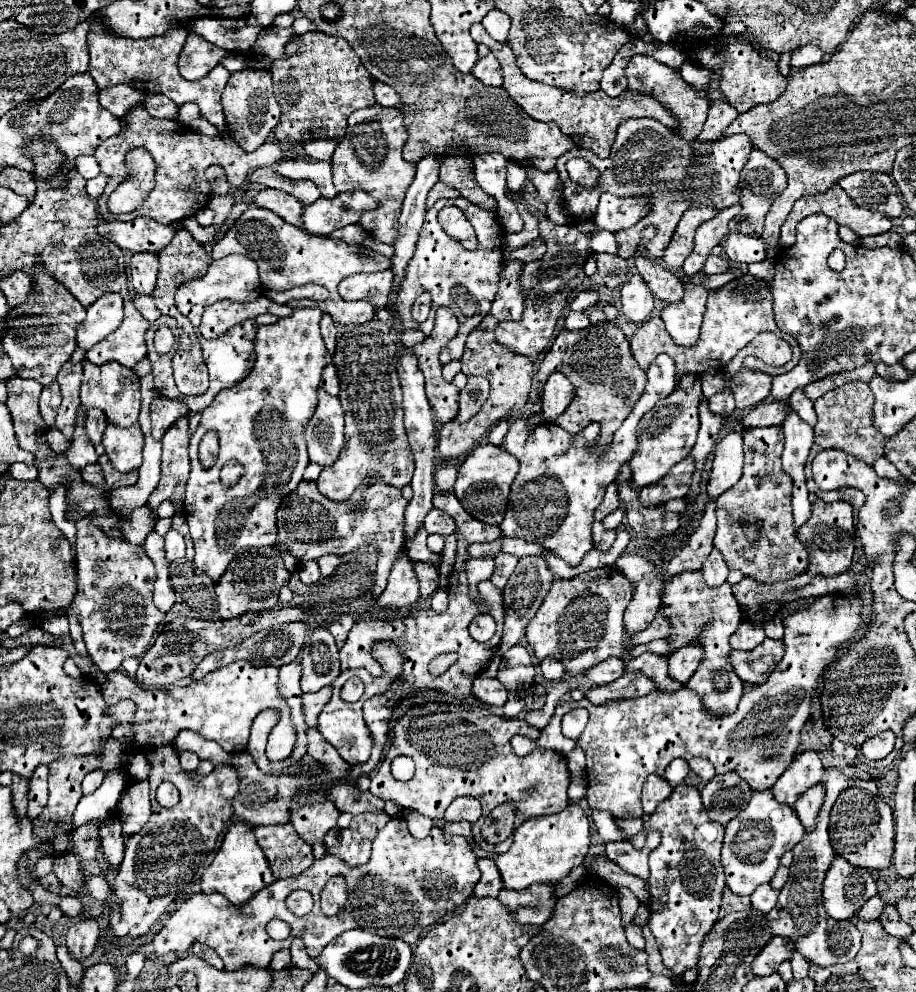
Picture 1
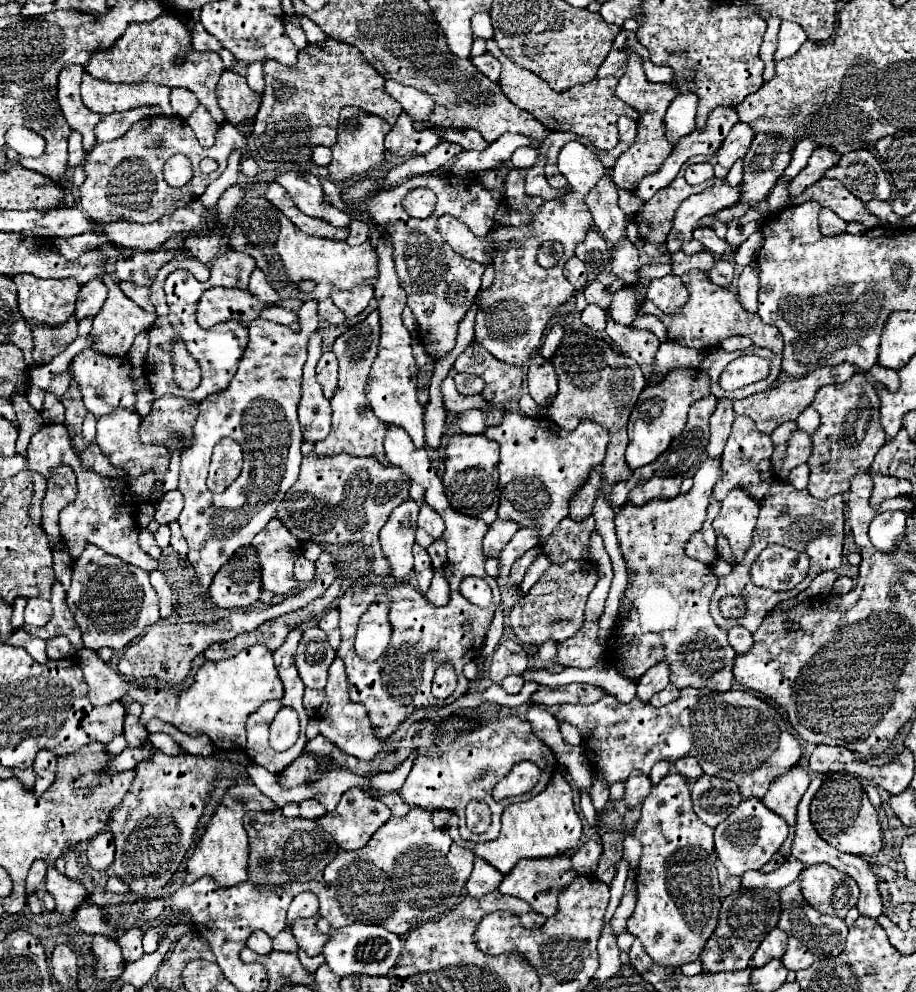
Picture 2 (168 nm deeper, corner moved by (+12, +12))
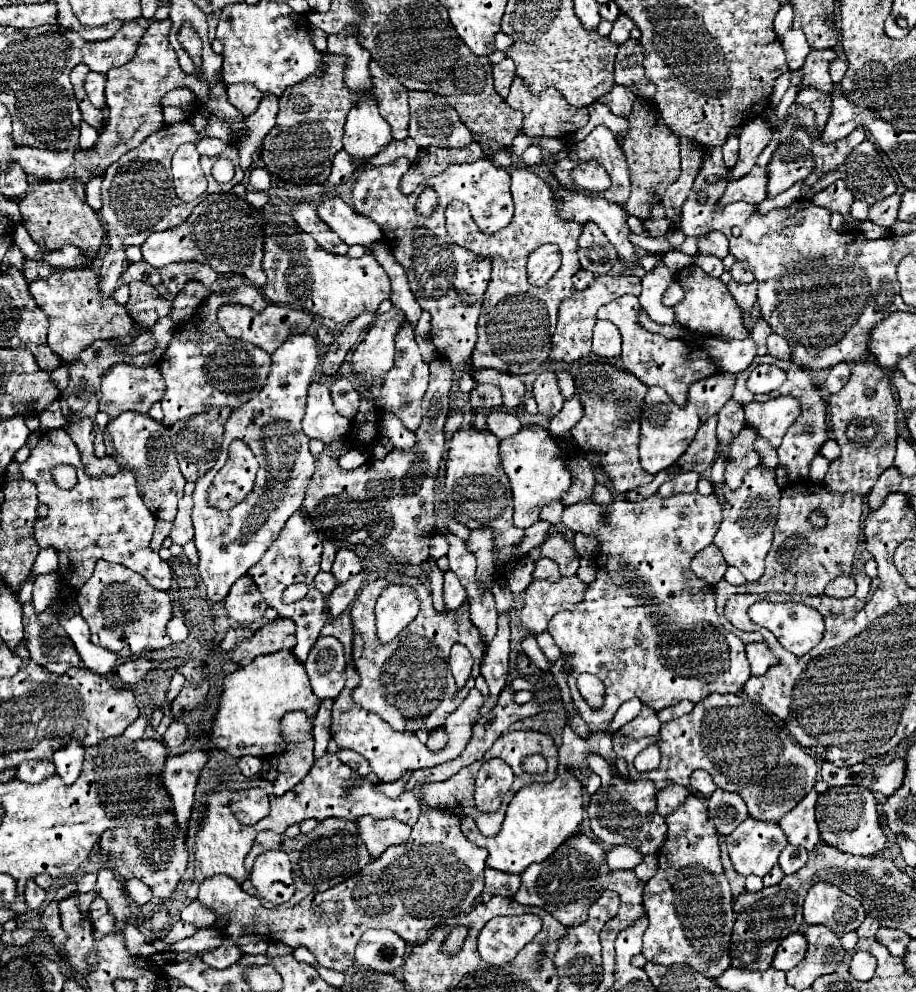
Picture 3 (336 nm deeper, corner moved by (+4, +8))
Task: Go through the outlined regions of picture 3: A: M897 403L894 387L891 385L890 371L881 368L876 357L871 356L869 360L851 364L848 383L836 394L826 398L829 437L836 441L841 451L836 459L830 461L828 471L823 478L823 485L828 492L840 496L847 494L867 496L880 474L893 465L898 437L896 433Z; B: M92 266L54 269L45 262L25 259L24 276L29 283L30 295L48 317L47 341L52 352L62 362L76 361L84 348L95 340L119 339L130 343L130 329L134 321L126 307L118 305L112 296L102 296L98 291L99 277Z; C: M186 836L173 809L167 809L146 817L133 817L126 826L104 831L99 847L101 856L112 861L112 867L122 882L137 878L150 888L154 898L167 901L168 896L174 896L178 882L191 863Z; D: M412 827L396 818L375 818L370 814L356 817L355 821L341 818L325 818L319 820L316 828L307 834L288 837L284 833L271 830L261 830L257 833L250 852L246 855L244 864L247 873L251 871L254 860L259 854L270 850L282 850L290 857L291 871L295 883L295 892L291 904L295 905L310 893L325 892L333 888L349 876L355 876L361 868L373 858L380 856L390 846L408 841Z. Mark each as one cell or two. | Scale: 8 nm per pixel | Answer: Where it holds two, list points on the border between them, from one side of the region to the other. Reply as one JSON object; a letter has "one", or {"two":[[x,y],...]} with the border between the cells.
{"A":"one","B":{"two":[[55,271],[46,277],[28,282]]},"C":"one","D":{"two":[[355,821],[357,835],[373,857]]}}

